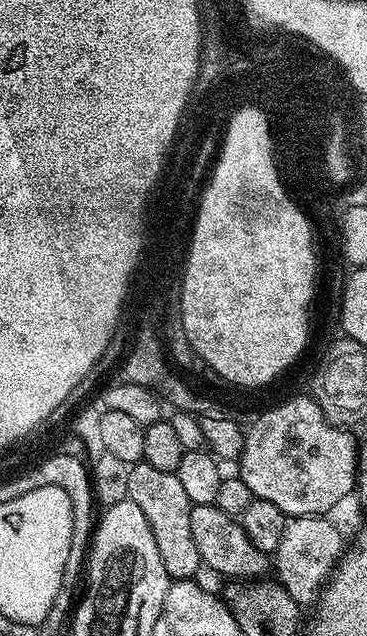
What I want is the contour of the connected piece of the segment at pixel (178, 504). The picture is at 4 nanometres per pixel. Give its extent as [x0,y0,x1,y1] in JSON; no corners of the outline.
[128,460,203,581]

